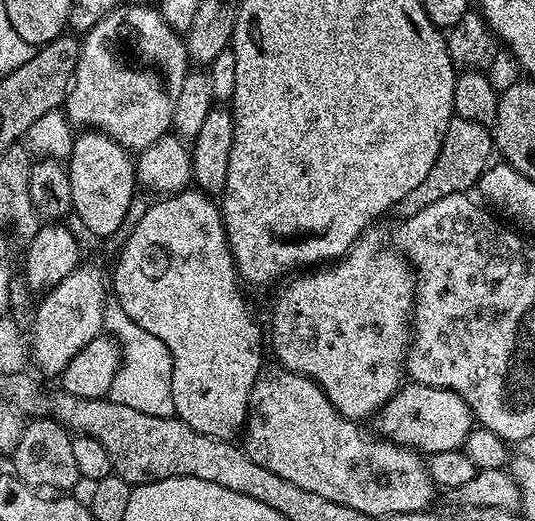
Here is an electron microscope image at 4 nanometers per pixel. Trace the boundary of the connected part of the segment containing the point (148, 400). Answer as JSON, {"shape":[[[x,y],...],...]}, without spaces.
{"shape":[[[116,305],[106,306],[103,327],[121,349],[121,364],[115,373],[115,381],[111,381],[108,398],[119,401],[119,405],[139,409],[139,413],[151,413],[151,417],[174,417],[171,401],[173,358],[167,345],[163,345],[159,337],[147,333],[147,329],[139,329],[139,325]]]}

